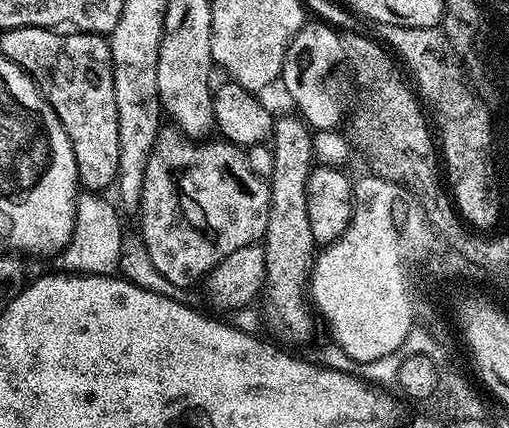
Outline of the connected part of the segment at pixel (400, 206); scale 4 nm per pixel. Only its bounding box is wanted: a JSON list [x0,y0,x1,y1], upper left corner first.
[310,176,428,364]

